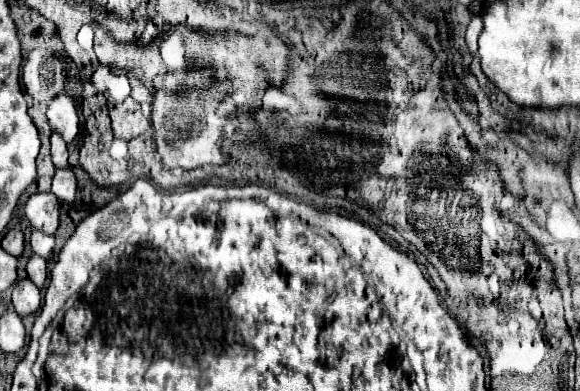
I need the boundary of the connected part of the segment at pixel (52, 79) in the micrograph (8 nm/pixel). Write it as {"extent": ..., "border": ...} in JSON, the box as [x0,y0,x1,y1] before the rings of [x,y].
{"extent":[22,47,64,103],"border":[[[36,47],[30,51],[22,73],[24,91],[36,103],[48,103],[64,89],[62,63],[48,49]]]}

